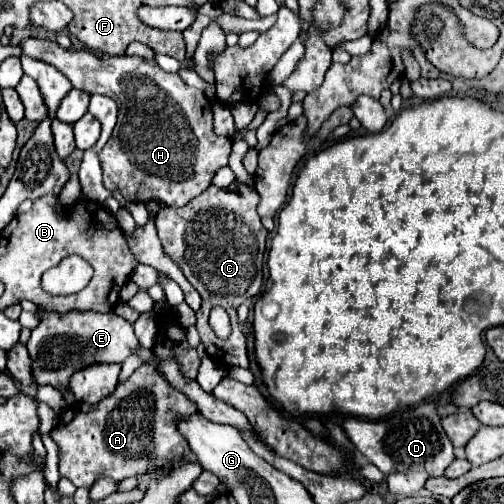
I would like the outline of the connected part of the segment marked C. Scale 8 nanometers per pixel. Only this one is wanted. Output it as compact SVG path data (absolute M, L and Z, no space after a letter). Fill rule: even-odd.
M233 182L229 188L212 185L207 192L193 198L183 208L163 206L157 212L157 234L165 254L183 270L187 280L203 298L195 326L199 330L201 342L207 348L207 354L219 366L249 366L245 336L237 326L235 310L247 298L257 296L263 284L263 254L269 232L263 228L255 210L259 200L261 196L255 188L243 182ZM215 306L225 308L231 318L231 336L227 340L213 336L213 330L209 328L209 312Z

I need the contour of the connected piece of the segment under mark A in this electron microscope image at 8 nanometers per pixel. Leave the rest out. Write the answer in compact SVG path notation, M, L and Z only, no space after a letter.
M149 364L139 366L99 404L73 402L59 416L51 438L59 446L59 472L77 488L91 488L97 478L123 480L177 460L187 448L177 432L177 416L197 412L195 404L175 390Z

